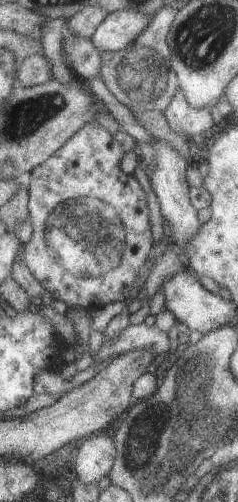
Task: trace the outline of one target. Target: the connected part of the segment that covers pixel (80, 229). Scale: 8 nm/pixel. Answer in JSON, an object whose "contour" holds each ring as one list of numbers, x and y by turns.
{"contour":[[97,122,83,124,54,154,51,154,44,162,32,167,29,171,29,186,27,200,27,220,32,227,32,235,27,244,22,244,21,259,31,270,33,277,50,292,52,298,62,300,68,306,68,309,80,308,83,310,100,309,105,304,114,301,121,301,128,297,128,292,134,286,134,280,140,272,140,268,150,250,152,250,153,238,151,237,151,224,149,221,149,210,147,207,146,193,142,190,140,183,134,175,125,175,119,167,120,159,124,153,122,144,118,143,112,135]]}

